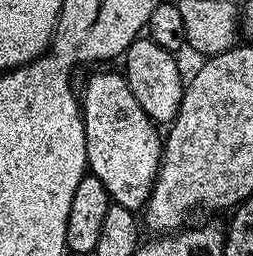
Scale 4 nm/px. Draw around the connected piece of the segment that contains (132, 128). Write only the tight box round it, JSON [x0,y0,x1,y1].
[80,70,163,212]

